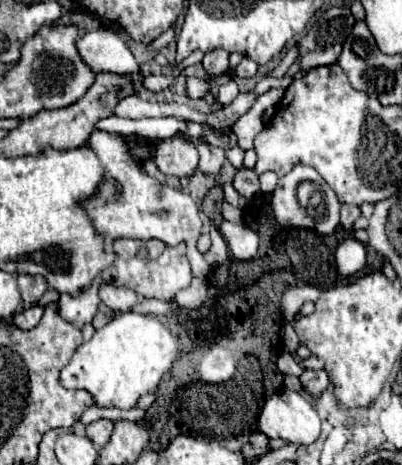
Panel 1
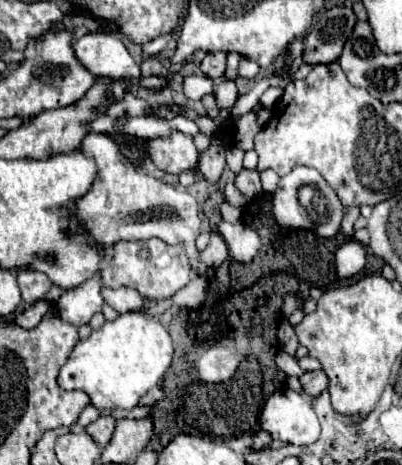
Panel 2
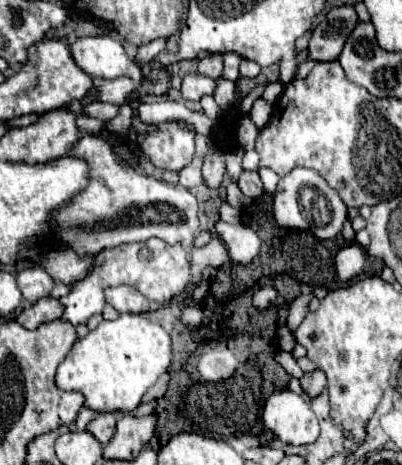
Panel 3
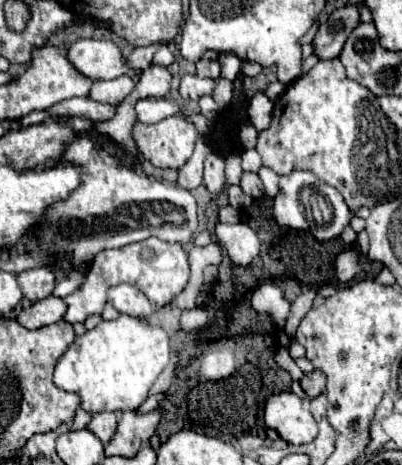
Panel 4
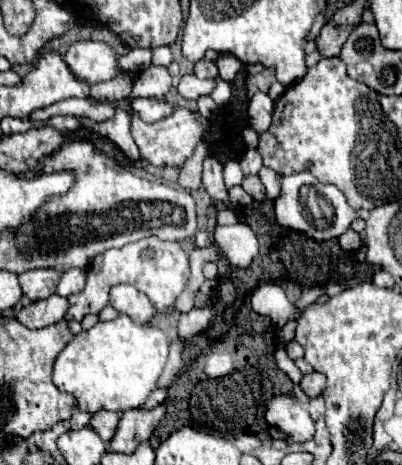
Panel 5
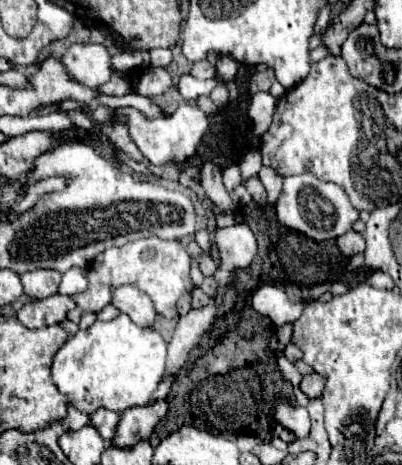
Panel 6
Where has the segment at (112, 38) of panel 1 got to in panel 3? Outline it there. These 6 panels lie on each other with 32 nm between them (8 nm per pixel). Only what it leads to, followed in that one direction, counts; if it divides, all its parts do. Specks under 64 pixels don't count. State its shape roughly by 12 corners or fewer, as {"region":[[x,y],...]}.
{"region":[[110,36],[78,38],[72,60],[92,78],[128,76],[142,70]]}

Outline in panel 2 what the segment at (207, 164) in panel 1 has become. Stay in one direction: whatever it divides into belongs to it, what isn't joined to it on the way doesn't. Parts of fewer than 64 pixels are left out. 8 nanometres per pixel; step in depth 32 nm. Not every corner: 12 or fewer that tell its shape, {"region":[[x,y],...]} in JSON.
{"region":[[222,150],[200,154],[200,172],[218,184],[226,160]]}

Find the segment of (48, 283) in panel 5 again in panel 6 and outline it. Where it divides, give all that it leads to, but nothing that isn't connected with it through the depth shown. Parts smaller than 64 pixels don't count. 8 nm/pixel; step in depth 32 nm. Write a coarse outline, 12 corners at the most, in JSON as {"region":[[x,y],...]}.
{"region":[[56,270],[22,274],[24,292],[48,298],[58,292],[62,274]]}

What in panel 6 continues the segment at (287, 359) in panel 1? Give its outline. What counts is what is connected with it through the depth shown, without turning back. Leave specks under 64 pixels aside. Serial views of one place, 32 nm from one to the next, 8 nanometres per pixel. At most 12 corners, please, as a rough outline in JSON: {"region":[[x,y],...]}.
{"region":[[278,354],[278,368],[282,376],[298,386],[302,374],[296,366]]}

